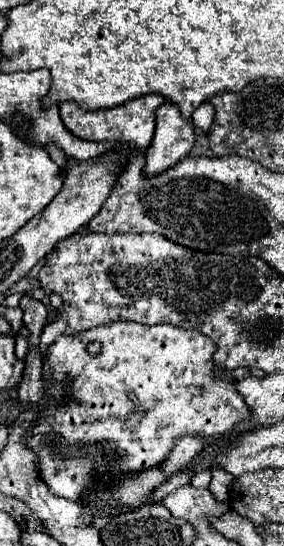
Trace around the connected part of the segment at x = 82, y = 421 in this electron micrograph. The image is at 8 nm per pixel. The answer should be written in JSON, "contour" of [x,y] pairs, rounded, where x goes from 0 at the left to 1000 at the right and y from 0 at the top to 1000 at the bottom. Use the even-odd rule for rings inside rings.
{"contour":[[[380,592],[373,599],[331,599],[331,606],[296,606],[289,614],[239,614],[239,617],[197,621],[169,636],[169,658],[155,661],[148,683],[169,694],[211,698],[218,709],[232,709],[225,705],[232,694],[246,694],[254,723],[225,723],[232,742],[197,742],[169,723],[155,723],[162,753],[127,771],[127,778],[113,782],[113,793],[92,804],[92,811],[106,811],[106,819],[120,815],[120,826],[134,826],[134,841],[148,841],[148,877],[162,877],[162,888],[183,892],[190,907],[261,918],[261,914],[275,914],[275,899],[289,899],[289,892],[303,892],[296,885],[310,881],[317,870],[359,866],[359,877],[373,877],[373,874],[387,874],[387,866],[486,863],[500,855],[535,855],[542,848],[570,848],[570,841],[592,841],[592,833],[606,830],[606,819],[613,819],[613,804],[627,804],[627,797],[648,797],[648,793],[775,797],[782,789],[810,789],[810,782],[824,782],[824,775],[838,775],[838,767],[866,767],[866,738],[852,738],[852,731],[838,731],[838,716],[824,716],[824,709],[810,709],[810,701],[824,701],[824,694],[761,694],[746,687],[746,679],[754,679],[754,665],[739,665],[746,647],[754,647],[754,628],[739,628],[739,621],[725,621],[725,614],[697,614],[697,606],[655,606],[655,603],[606,599],[606,595],[521,599],[521,595],[486,595],[486,592]],[[324,625],[345,625],[359,632],[359,643],[345,650],[310,647],[310,632]],[[697,709],[725,709],[725,723],[697,723]]]}

